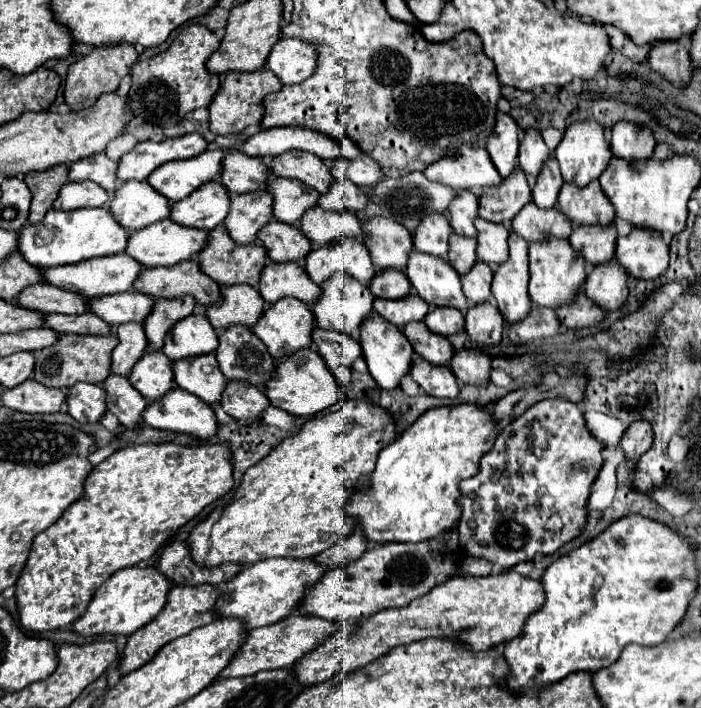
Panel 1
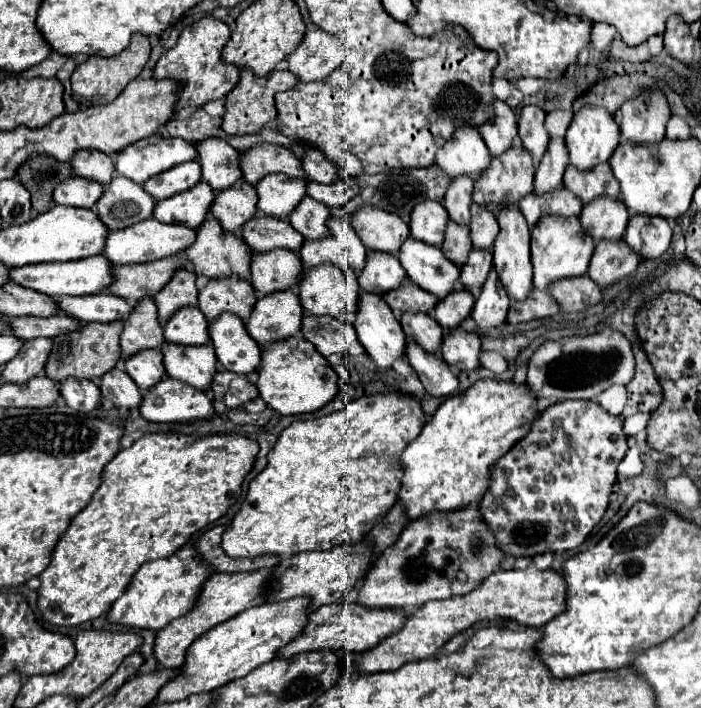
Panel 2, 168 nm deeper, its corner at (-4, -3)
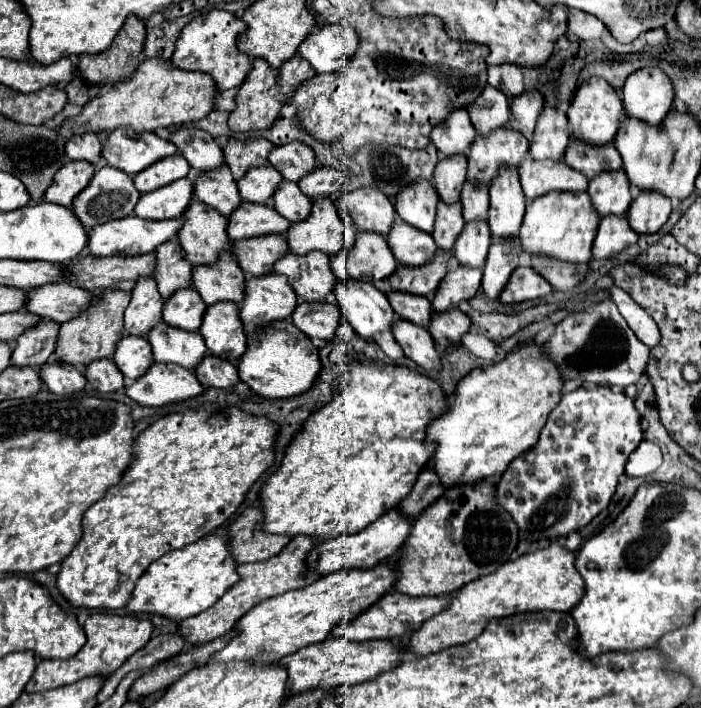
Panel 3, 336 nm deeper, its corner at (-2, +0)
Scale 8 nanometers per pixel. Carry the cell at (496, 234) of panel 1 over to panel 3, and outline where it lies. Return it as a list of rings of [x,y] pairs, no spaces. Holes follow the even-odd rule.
[[[465,183],[461,191],[461,205],[463,205],[463,219],[471,221],[487,221],[489,213],[489,189],[483,185]]]

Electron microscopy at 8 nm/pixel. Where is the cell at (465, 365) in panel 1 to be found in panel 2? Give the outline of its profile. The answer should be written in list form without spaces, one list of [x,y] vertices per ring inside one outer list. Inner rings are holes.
[[[461,326],[445,332],[441,342],[443,360],[455,370],[475,370],[479,368],[481,340],[477,332],[467,332]]]

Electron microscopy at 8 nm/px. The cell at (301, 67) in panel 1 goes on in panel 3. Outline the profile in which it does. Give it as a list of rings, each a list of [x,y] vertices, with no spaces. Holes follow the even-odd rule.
[[[323,25],[313,31],[301,45],[299,55],[311,63],[317,73],[339,71],[355,53],[359,43],[357,33],[343,25]]]

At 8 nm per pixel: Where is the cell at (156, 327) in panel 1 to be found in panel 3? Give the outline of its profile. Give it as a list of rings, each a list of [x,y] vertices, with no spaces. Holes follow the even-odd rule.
[[[171,239],[157,247],[157,267],[153,277],[163,301],[167,301],[177,289],[191,287],[191,273],[193,265],[185,259],[177,239]]]

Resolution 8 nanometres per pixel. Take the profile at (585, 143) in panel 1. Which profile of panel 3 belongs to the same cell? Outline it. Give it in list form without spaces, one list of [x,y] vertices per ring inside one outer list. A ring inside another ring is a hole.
[[[589,79],[587,83],[583,83],[577,89],[573,103],[567,111],[567,119],[569,119],[569,129],[571,129],[573,139],[593,145],[593,147],[601,147],[601,145],[607,145],[615,139],[615,133],[619,131],[619,127],[627,119],[627,115],[625,115],[625,109],[621,105],[617,91],[611,89],[611,85],[607,81]]]

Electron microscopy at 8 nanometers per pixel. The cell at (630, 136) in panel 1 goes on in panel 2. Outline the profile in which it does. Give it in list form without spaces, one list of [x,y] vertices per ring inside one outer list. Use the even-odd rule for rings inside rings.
[[[643,90],[639,96],[625,102],[621,112],[621,140],[655,144],[665,138],[665,124],[671,118],[671,110],[663,92]]]

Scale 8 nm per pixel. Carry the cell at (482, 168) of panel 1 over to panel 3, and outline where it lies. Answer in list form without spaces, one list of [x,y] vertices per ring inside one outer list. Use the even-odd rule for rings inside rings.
[[[465,109],[455,111],[453,115],[447,117],[445,123],[437,125],[431,131],[431,141],[443,157],[451,157],[457,153],[465,155],[469,151],[471,143],[475,141],[475,137],[477,137],[475,127],[471,125]]]

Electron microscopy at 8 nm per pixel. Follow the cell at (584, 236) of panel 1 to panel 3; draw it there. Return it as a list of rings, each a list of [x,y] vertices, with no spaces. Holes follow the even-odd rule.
[[[623,169],[597,175],[595,179],[589,181],[587,193],[591,197],[595,211],[601,217],[605,217],[605,215],[625,215],[627,209],[629,209],[629,203],[633,201],[627,177],[623,175]]]

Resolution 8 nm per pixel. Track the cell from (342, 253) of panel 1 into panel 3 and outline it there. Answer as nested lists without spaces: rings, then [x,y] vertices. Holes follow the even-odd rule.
[[[329,197],[313,199],[313,211],[309,219],[293,223],[287,233],[289,249],[295,255],[307,255],[309,251],[323,251],[335,257],[341,249],[353,249],[355,231],[351,229],[351,241],[345,241],[345,223],[337,215],[337,207]]]

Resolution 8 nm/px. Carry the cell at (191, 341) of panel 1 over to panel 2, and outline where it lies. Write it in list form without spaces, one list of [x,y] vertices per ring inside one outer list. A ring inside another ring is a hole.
[[[185,306],[177,310],[165,324],[165,340],[183,346],[209,344],[209,322],[197,306]]]

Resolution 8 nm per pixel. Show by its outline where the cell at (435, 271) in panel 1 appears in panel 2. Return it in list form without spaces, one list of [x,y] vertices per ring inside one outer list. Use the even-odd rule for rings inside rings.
[[[413,236],[403,242],[397,258],[409,280],[423,290],[433,290],[437,298],[445,298],[459,280],[459,268],[437,246],[429,246]]]

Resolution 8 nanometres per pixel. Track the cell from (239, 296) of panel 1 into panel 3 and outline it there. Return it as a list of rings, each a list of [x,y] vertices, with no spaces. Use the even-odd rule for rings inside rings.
[[[221,255],[215,265],[193,267],[193,287],[207,305],[231,301],[241,305],[245,297],[245,273],[235,257]]]

